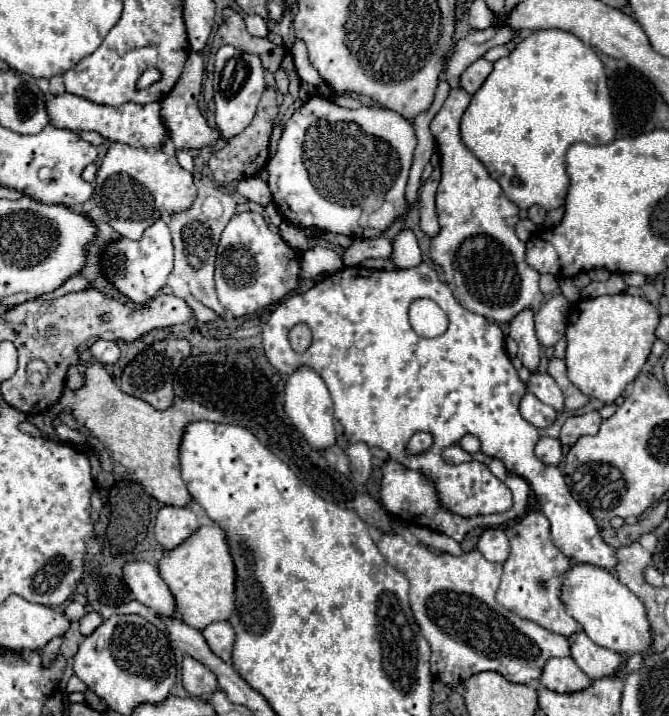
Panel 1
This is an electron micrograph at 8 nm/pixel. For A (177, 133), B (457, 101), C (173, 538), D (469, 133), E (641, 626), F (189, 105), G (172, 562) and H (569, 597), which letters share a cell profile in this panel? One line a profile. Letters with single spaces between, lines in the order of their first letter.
A F
B
C
D
E H
G

